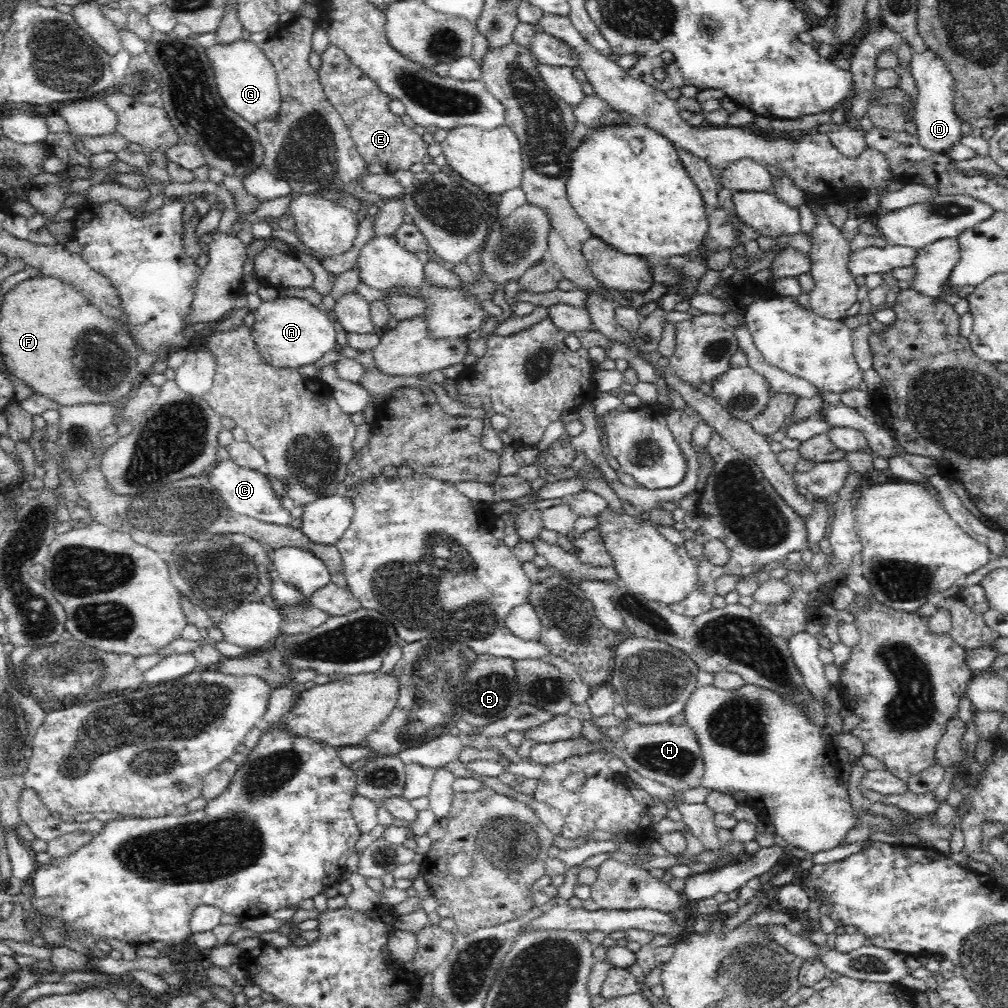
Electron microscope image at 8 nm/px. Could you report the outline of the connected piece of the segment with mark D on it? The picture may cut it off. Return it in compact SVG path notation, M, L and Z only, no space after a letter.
M926 49L922 53L913 53L911 59L911 73L917 84L918 96L915 106L915 123L917 124L917 137L922 147L942 153L951 152L959 144L962 138L960 125L963 120L954 112L953 99L953 78L947 72L946 64L939 56Z

